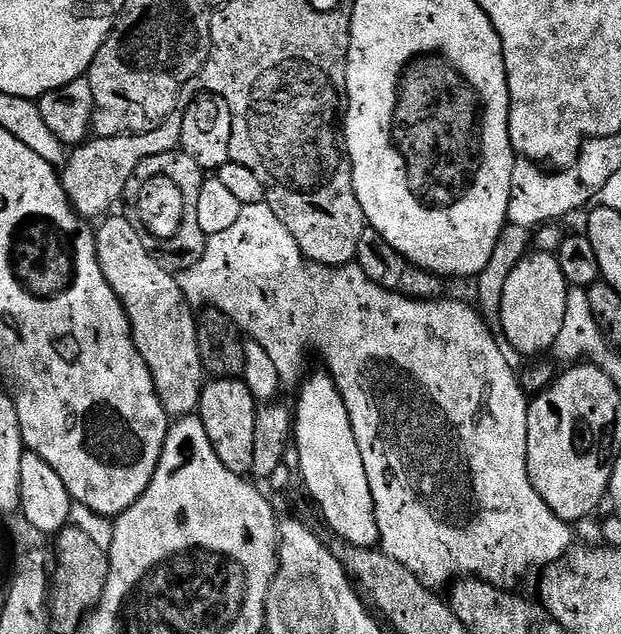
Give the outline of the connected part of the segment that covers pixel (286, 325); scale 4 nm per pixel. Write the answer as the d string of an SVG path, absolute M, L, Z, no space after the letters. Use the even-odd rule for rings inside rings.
M264 202L242 206L239 220L235 220L235 224L227 228L227 232L208 235L201 259L194 266L180 271L176 279L190 306L212 308L231 316L231 320L241 329L246 339L263 344L263 348L270 353L275 368L279 368L279 376L286 387L296 387L302 381L306 373L305 353L308 350L317 349L321 353L321 358L325 361L324 369L333 378L333 383L339 388L347 404L351 428L355 432L359 452L363 452L367 484L371 484L371 496L375 500L375 520L381 533L380 549L399 560L399 564L410 570L423 585L430 588L441 588L437 586L445 585L448 587L458 576L482 578L483 581L494 584L513 582L536 566L548 568L560 563L574 549L574 527L557 516L543 500L543 496L535 492L533 480L529 475L527 416L530 399L521 386L518 371L513 371L514 363L500 351L498 335L489 330L488 324L472 305L469 307L465 302L445 302L446 300L404 298L401 294L395 294L375 284L356 264L324 266L318 262L310 262L303 256L295 236L287 232L283 220L279 220L279 216L275 216L275 212L271 212L271 208Z

